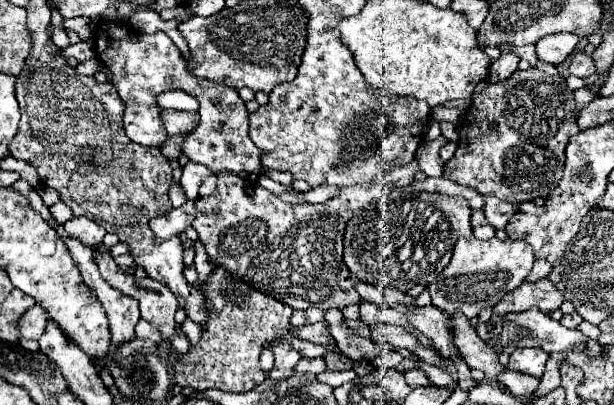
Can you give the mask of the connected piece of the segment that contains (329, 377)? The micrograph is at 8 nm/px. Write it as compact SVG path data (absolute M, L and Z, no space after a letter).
M325 370L325 372L317 374L317 380L323 382L323 384L327 384L327 386L331 386L331 388L337 388L337 386L353 380L355 376L357 374L353 370L347 370L347 372L329 372L329 370Z

